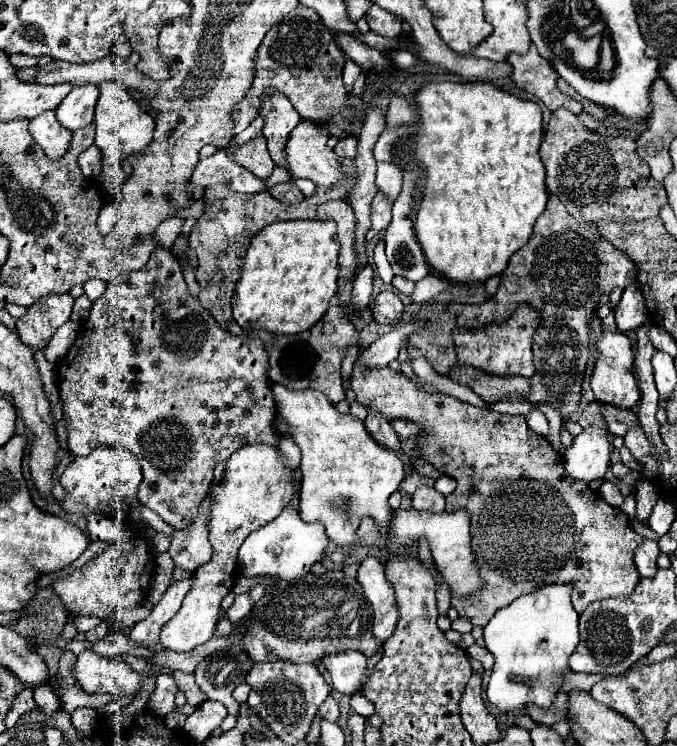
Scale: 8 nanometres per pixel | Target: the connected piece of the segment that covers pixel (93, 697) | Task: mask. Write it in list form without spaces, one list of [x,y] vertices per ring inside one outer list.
[[[64,652],[60,658],[58,688],[56,688],[60,708],[64,712],[74,712],[76,708],[82,708],[82,706],[90,706],[96,710],[96,708],[102,708],[104,704],[114,700],[112,694],[88,694],[88,692],[84,692],[74,678],[74,664],[76,664],[76,656],[72,652]]]

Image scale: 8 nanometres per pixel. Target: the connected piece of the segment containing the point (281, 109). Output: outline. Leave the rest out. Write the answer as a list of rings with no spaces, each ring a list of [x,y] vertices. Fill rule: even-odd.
[[[278,92],[268,96],[266,100],[262,100],[260,114],[266,120],[262,134],[268,142],[268,152],[270,152],[272,160],[276,162],[276,166],[286,170],[286,156],[282,156],[282,152],[286,148],[286,136],[290,136],[290,132],[294,130],[294,126],[298,126],[298,122],[302,118],[294,110],[290,100]]]

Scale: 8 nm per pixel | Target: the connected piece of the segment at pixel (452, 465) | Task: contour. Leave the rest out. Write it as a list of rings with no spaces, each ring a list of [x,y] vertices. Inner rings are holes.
[[[410,320],[410,322],[398,322],[392,332],[380,336],[376,342],[372,342],[372,344],[358,356],[358,362],[360,362],[362,366],[360,366],[360,364],[354,366],[354,372],[352,372],[352,390],[356,392],[356,402],[362,404],[362,406],[366,406],[370,412],[378,412],[378,414],[386,416],[388,420],[400,418],[400,420],[414,422],[414,424],[420,428],[420,432],[418,432],[418,446],[416,446],[416,448],[418,448],[418,456],[420,456],[424,462],[428,462],[428,464],[432,464],[434,468],[438,468],[442,474],[446,474],[446,476],[450,476],[450,478],[454,478],[454,480],[458,482],[458,486],[456,486],[456,496],[446,496],[446,510],[458,510],[458,508],[470,510],[470,514],[472,514],[472,548],[474,548],[474,554],[476,554],[476,562],[478,562],[480,574],[482,574],[482,578],[486,580],[482,592],[478,592],[478,594],[474,594],[474,596],[470,596],[470,598],[466,598],[466,600],[454,598],[454,604],[452,604],[452,606],[458,610],[458,614],[460,614],[462,618],[470,618],[470,622],[472,622],[474,626],[482,626],[482,628],[484,628],[484,626],[490,622],[490,618],[494,616],[496,610],[508,606],[508,604],[514,602],[518,596],[530,594],[530,592],[538,590],[542,584],[546,586],[546,584],[560,584],[560,582],[572,582],[572,584],[574,584],[574,590],[572,590],[572,604],[574,604],[574,608],[576,608],[578,614],[582,614],[582,612],[588,608],[588,604],[592,604],[592,602],[596,602],[596,600],[604,600],[604,598],[610,598],[610,596],[630,596],[630,594],[634,592],[636,584],[638,584],[638,578],[640,578],[640,574],[638,574],[638,570],[636,570],[636,564],[634,564],[634,552],[636,552],[638,544],[642,544],[644,538],[638,536],[638,534],[630,528],[628,516],[626,516],[620,508],[618,508],[618,514],[616,514],[616,508],[610,506],[610,504],[606,504],[606,502],[598,496],[598,492],[594,492],[594,490],[590,490],[586,484],[582,484],[582,482],[578,482],[578,480],[566,476],[566,470],[564,470],[564,464],[562,464],[562,456],[550,446],[550,442],[548,442],[544,436],[540,436],[540,440],[538,440],[538,434],[528,428],[524,416],[510,416],[510,414],[500,414],[500,412],[494,412],[494,410],[482,410],[482,408],[470,406],[470,404],[466,404],[466,402],[460,402],[460,400],[450,398],[450,396],[444,396],[444,394],[426,392],[426,390],[422,390],[416,382],[404,378],[400,372],[390,370],[388,364],[390,364],[392,360],[396,360],[400,346],[402,346],[402,344],[408,340],[408,336],[412,336],[416,330],[418,330],[418,326],[416,326],[416,322],[412,322],[412,320]]]

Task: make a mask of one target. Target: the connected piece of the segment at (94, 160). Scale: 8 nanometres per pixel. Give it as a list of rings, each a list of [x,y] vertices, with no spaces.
[[[98,146],[86,148],[78,156],[78,166],[80,166],[80,170],[86,178],[98,178],[100,170],[102,170],[102,152],[100,152],[100,148]]]

